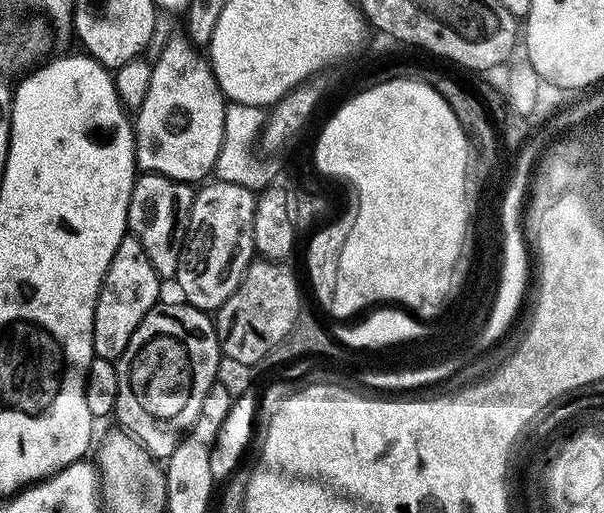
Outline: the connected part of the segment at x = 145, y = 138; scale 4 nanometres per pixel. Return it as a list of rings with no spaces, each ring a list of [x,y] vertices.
[[[172,36],[161,55],[153,60],[151,86],[148,87],[144,103],[134,115],[134,161],[141,172],[160,174],[176,182],[196,185],[213,174],[223,145],[228,103],[213,70],[203,56],[201,59],[198,53],[200,51],[193,46],[189,38],[182,37]]]

